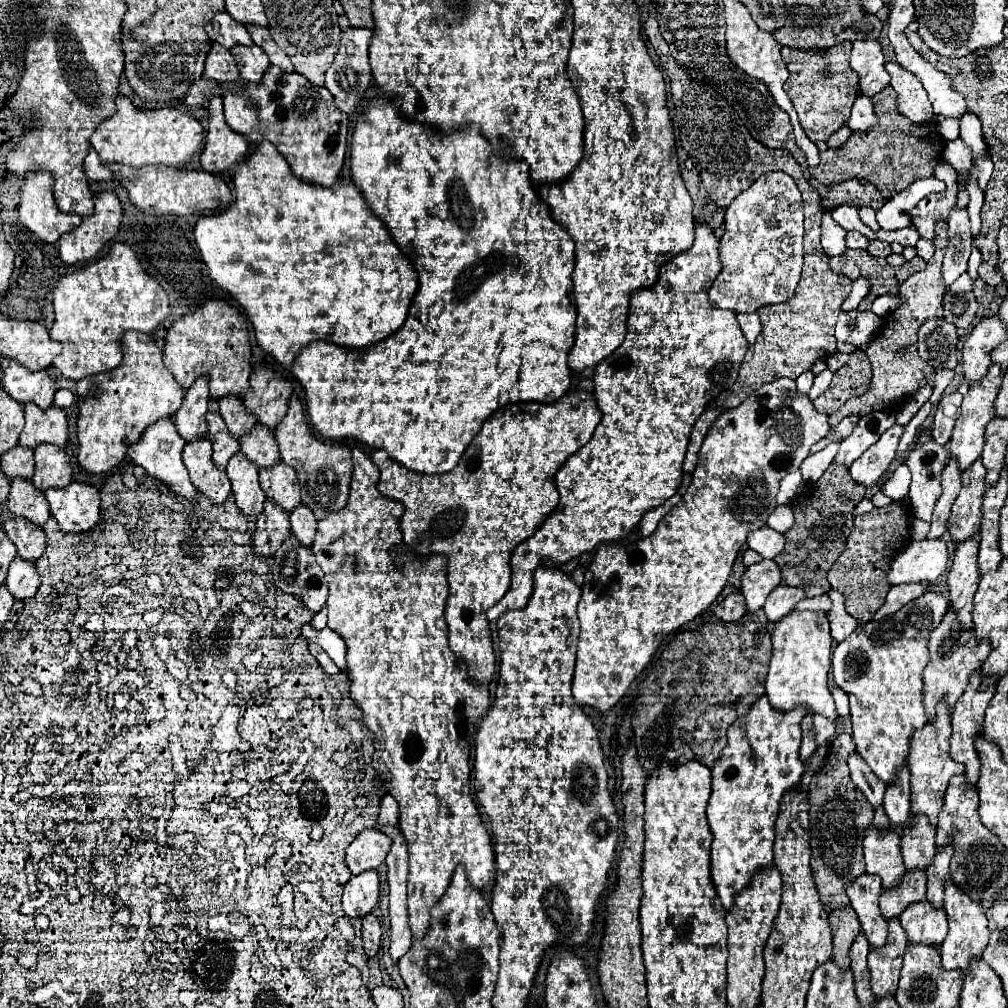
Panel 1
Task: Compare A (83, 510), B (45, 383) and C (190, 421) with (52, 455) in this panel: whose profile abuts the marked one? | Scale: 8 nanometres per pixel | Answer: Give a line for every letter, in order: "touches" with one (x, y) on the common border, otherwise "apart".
A: touches (57, 488)
B: apart
C: apart

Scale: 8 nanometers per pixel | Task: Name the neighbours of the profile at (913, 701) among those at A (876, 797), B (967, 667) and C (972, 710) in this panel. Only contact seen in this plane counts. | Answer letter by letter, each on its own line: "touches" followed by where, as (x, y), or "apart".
A: touches (870, 768)
B: touches (927, 663)
C: apart

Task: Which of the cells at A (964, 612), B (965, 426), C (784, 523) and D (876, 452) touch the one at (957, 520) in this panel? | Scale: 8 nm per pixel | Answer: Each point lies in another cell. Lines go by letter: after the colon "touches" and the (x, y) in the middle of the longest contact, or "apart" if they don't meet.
A: touches (968, 538)
B: touches (971, 463)
C: apart
D: apart

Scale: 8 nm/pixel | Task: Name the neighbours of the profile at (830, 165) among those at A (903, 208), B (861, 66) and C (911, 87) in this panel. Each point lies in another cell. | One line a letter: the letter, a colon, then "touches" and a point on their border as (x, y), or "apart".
A: touches (909, 185)
B: touches (880, 91)
C: touches (901, 113)

